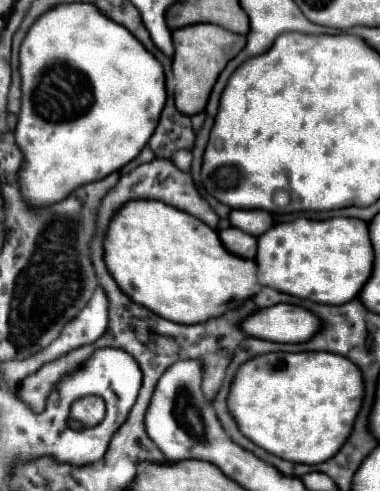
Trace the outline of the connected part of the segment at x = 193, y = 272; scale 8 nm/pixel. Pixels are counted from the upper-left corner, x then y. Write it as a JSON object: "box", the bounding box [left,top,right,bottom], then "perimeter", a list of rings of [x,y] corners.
{"box":[104,201,262,325],"perimeter":[[[128,201],[124,209],[114,215],[104,241],[104,259],[116,283],[128,297],[132,297],[132,301],[152,309],[164,319],[186,325],[196,325],[210,321],[212,317],[220,317],[252,299],[262,287],[254,259],[244,261],[242,257],[230,257],[228,249],[220,245],[218,231],[194,215],[172,209],[172,205],[164,205],[160,201]]]}

